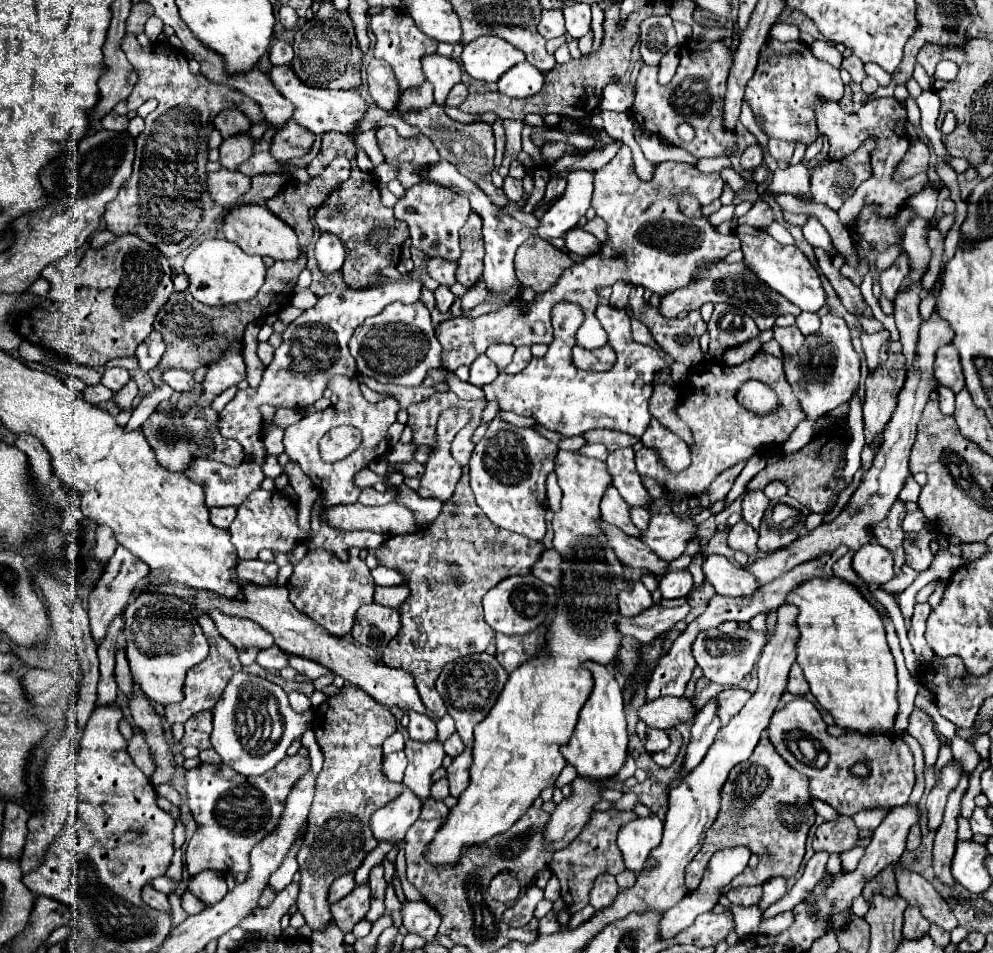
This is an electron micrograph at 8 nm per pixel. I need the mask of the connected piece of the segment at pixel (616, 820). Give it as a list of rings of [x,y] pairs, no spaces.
[[[611,808],[607,812],[597,812],[595,810],[595,812],[591,812],[591,820],[585,824],[585,828],[577,836],[577,840],[573,840],[567,848],[553,854],[549,866],[553,868],[553,872],[559,878],[561,898],[563,898],[569,914],[579,912],[581,908],[585,908],[589,904],[589,892],[591,892],[593,882],[599,874],[603,874],[603,872],[619,874],[619,872],[625,870],[623,856],[621,856],[615,840],[617,840],[617,832],[621,830],[621,826],[627,820],[635,820],[635,818],[637,816],[631,810],[627,810],[627,812],[621,812],[621,810],[615,810],[615,808]]]

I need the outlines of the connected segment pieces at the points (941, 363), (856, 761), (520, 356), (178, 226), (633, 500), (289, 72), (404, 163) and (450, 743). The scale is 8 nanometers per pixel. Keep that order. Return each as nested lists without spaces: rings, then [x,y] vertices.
[[[951,344],[937,350],[935,378],[937,378],[939,384],[949,386],[955,394],[961,388],[965,388],[965,378],[963,378],[963,370],[961,370],[961,362],[959,362],[959,352],[955,348],[951,348]]]
[[[801,696],[773,714],[767,738],[789,766],[809,778],[813,798],[827,802],[839,814],[853,816],[861,810],[903,806],[913,790],[913,754],[903,740],[883,734],[841,734],[833,738],[827,734],[827,724],[815,704]]]
[[[527,346],[517,348],[517,352],[515,352],[515,356],[513,356],[513,362],[505,368],[505,372],[507,372],[507,374],[517,374],[517,372],[521,372],[523,368],[527,368],[527,364],[529,364],[531,358],[533,358],[533,356],[531,356],[531,348],[527,348]]]
[[[125,34],[121,42],[123,52],[127,54],[127,60],[133,64],[133,68],[139,74],[137,82],[137,94],[149,94],[159,100],[159,106],[155,112],[151,112],[145,118],[145,130],[135,140],[135,162],[133,162],[133,174],[131,178],[121,186],[121,192],[115,200],[111,200],[105,208],[105,222],[107,228],[115,236],[123,234],[137,234],[141,240],[147,240],[149,244],[157,246],[165,256],[173,256],[179,250],[189,248],[191,244],[199,242],[199,238],[205,234],[205,230],[211,228],[211,224],[223,214],[223,208],[217,206],[209,196],[205,188],[205,162],[207,162],[207,136],[213,130],[213,120],[219,112],[225,108],[237,106],[253,124],[267,124],[271,126],[265,116],[261,114],[259,106],[245,106],[251,100],[243,96],[241,92],[219,86],[209,82],[201,74],[191,74],[189,62],[183,50],[171,46],[169,42],[153,42],[149,46],[141,46],[133,34]]]
[[[621,448],[609,454],[607,458],[609,474],[613,476],[613,486],[619,490],[621,498],[629,506],[649,508],[653,498],[641,484],[639,472],[635,468],[635,450],[633,448]]]
[[[273,66],[269,70],[269,78],[277,86],[277,90],[295,104],[295,114],[293,120],[313,134],[323,134],[323,132],[341,132],[347,134],[349,138],[355,138],[359,122],[365,118],[367,112],[367,102],[357,94],[357,90],[329,90],[329,88],[311,88],[303,84],[291,66]]]
[[[383,126],[377,130],[377,140],[385,160],[399,167],[397,179],[403,188],[411,188],[413,184],[421,182],[417,168],[425,168],[425,164],[437,164],[439,160],[437,148],[433,148],[431,140],[421,134],[417,138],[403,138],[393,126]]]
[[[455,732],[451,738],[447,738],[447,742],[445,742],[443,746],[445,746],[447,756],[451,756],[451,758],[459,756],[459,754],[465,750],[465,746],[463,746],[463,742],[461,742],[461,738],[459,738],[459,734],[457,734],[457,732]]]

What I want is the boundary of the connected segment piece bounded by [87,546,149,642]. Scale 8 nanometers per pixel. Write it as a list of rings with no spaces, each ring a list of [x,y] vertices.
[[[117,546],[115,554],[113,554],[113,556],[109,558],[109,562],[107,562],[107,568],[105,568],[101,580],[97,582],[97,586],[93,588],[93,592],[91,592],[89,598],[87,598],[87,602],[89,602],[91,632],[93,632],[93,638],[95,638],[97,642],[103,640],[109,622],[111,622],[117,614],[121,614],[121,612],[127,608],[127,604],[131,602],[131,596],[133,596],[133,590],[135,590],[137,582],[141,582],[147,574],[149,574],[149,566],[147,566],[143,560],[135,558],[127,548]]]

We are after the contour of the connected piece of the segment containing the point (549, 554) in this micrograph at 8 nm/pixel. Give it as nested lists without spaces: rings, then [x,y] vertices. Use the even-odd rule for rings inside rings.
[[[547,548],[545,554],[541,554],[541,560],[537,560],[537,564],[533,564],[533,576],[537,576],[539,580],[543,580],[545,584],[557,586],[561,572],[559,572],[559,564],[561,564],[561,556],[553,550]]]

